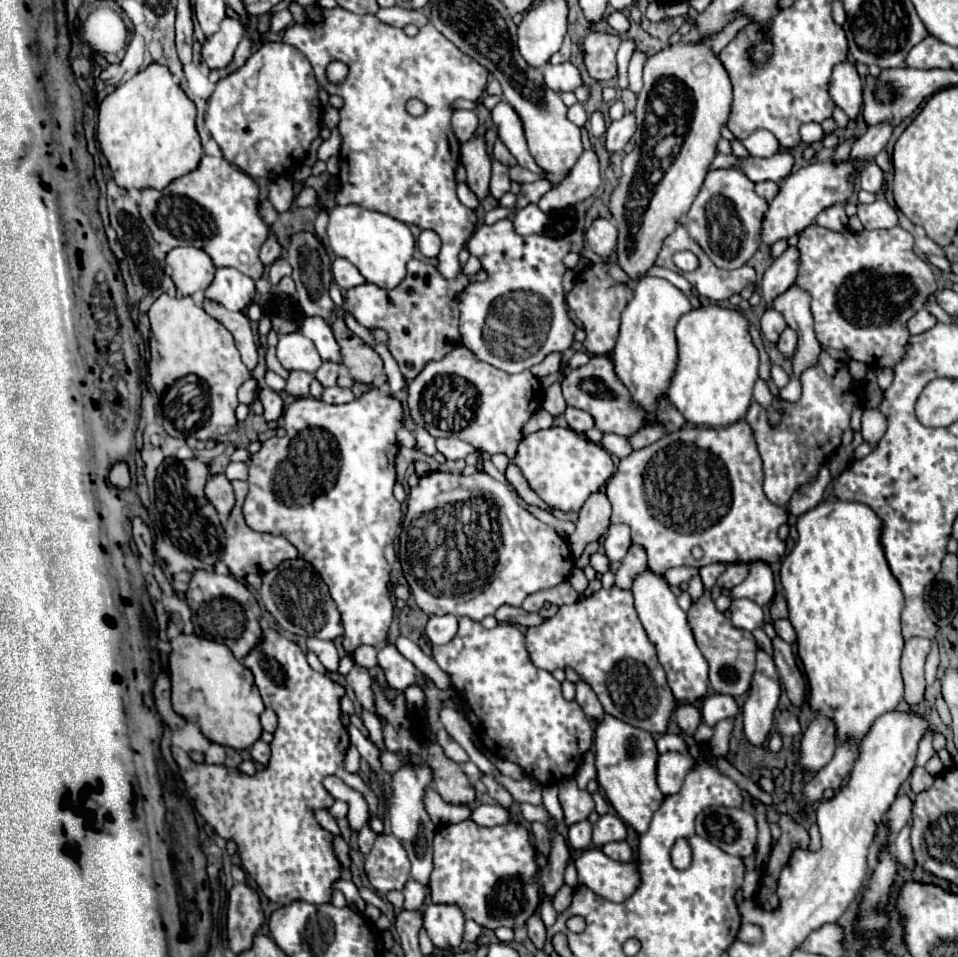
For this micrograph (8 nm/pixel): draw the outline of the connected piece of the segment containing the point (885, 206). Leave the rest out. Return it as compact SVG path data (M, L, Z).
M877 199L869 205L859 203L857 217L865 229L891 229L897 225L897 213L885 199Z

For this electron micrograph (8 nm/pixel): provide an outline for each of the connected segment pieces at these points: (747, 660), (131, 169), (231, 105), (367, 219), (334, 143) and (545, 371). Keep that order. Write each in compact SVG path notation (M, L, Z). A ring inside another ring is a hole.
M715 563L699 569L705 592L703 597L697 603L693 603L691 609L687 611L687 621L695 635L695 643L697 643L699 651L703 653L705 661L709 663L711 689L715 693L725 693L725 695L743 695L751 687L751 679L753 679L753 671L755 671L755 653L759 647L757 647L755 637L749 631L733 629L731 621L715 609L710 590L726 567L727 565L724 563Z
M151 63L147 69L139 71L127 83L109 93L99 105L97 139L103 155L109 161L113 179L119 187L135 189L163 189L169 181L191 173L201 159L201 141L195 129L195 103L185 95L185 91L173 81L171 71L165 65Z
M263 43L259 51L255 51L247 63L223 77L213 95L207 99L205 127L211 137L217 141L223 157L237 165L247 175L273 179L277 175L293 173L307 157L307 149L311 141L319 135L321 127L321 101L319 101L319 85L313 77L313 69L307 57L293 45L285 43Z
M335 205L329 213L327 237L337 257L349 259L369 283L383 289L393 289L403 281L405 265L415 251L413 233L403 221L379 211L369 211L361 205Z
M333 129L331 131L331 139L327 139L327 141L321 143L321 147L317 151L317 159L327 161L331 155L339 155L339 145L341 145L341 137L339 137L337 129Z
M551 353L551 355L545 357L541 363L533 365L529 371L531 371L537 379L541 379L541 377L545 377L545 375L557 373L559 369L561 369L561 355L559 355L559 353Z

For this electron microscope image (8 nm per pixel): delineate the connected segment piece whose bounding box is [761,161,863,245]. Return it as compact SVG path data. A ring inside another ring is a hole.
M813 161L811 165L791 173L783 181L779 181L779 193L769 201L769 209L763 215L761 221L761 241L765 245L773 245L779 239L789 239L797 235L801 229L809 227L815 217L837 203L847 203L855 183L849 179L855 167L863 167L859 163L843 161L841 165L833 165L831 161Z

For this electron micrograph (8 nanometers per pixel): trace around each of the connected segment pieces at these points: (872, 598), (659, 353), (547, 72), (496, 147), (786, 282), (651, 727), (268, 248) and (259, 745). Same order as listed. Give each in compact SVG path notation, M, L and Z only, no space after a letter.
M831 497L797 519L797 533L799 539L793 551L781 563L781 585L789 605L789 621L797 631L799 657L811 687L809 705L821 715L833 717L839 739L853 735L859 741L879 715L893 711L903 699L903 679L899 671L903 651L899 625L903 593L881 545L883 521L863 503Z
M645 277L637 283L635 297L621 313L621 331L619 331L617 345L611 353L611 361L615 365L617 379L631 393L631 403L635 407L641 407L647 413L645 417L647 425L627 437L633 449L643 449L645 445L651 445L665 435L665 425L657 421L659 397L667 395L667 389L677 369L675 325L679 317L689 311L691 311L689 299L675 285L659 277Z
M561 63L561 65L545 65L543 67L543 77L545 77L545 85L557 93L563 91L575 91L583 79L581 79L581 71L571 63Z
M499 139L493 143L493 157L503 165L515 165L515 157L507 151L507 147Z
M787 247L781 257L777 257L771 267L765 271L761 279L759 293L767 301L767 307L773 307L775 297L783 295L789 287L793 287L797 277L797 259L799 253L795 247Z
M601 589L589 597L583 597L571 605L561 605L557 615L549 621L527 627L525 631L525 647L531 657L531 663L539 669L545 669L553 673L555 669L567 669L571 667L577 671L579 679L585 681L595 695L599 697L603 709L607 715L613 715L633 727L639 727L649 733L665 733L669 715L675 707L675 701L671 697L671 689L665 679L665 671L661 669L661 663L657 659L657 649L649 641L637 611L633 607L633 595L631 591L623 589Z
M271 235L271 237L265 241L265 245L261 247L259 259L261 259L261 263L263 263L265 267L269 267L269 265L279 257L279 253L281 253L281 247L279 247L279 243L275 241L275 237Z
M255 741L253 745L251 745L251 749L249 749L249 753L251 753L251 759L255 761L255 763L259 763L259 765L267 765L267 761L269 761L269 745L265 743L265 741Z

